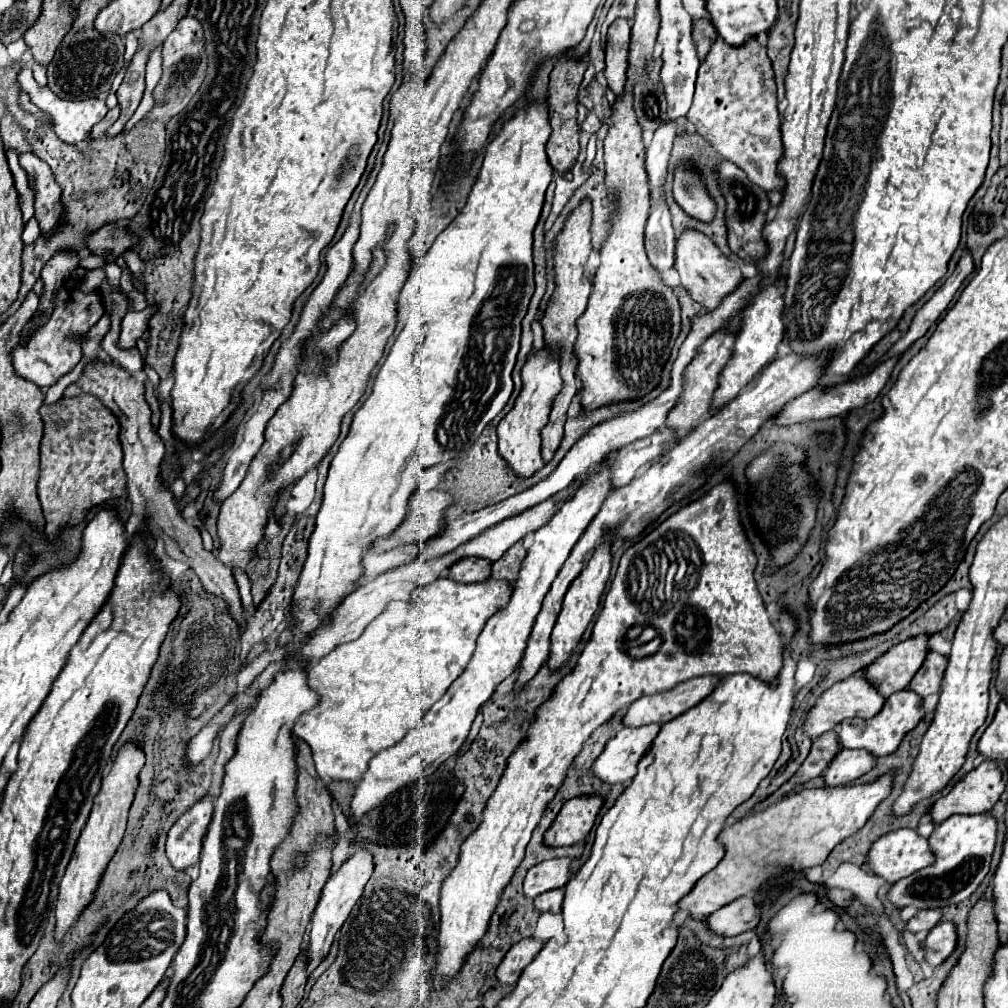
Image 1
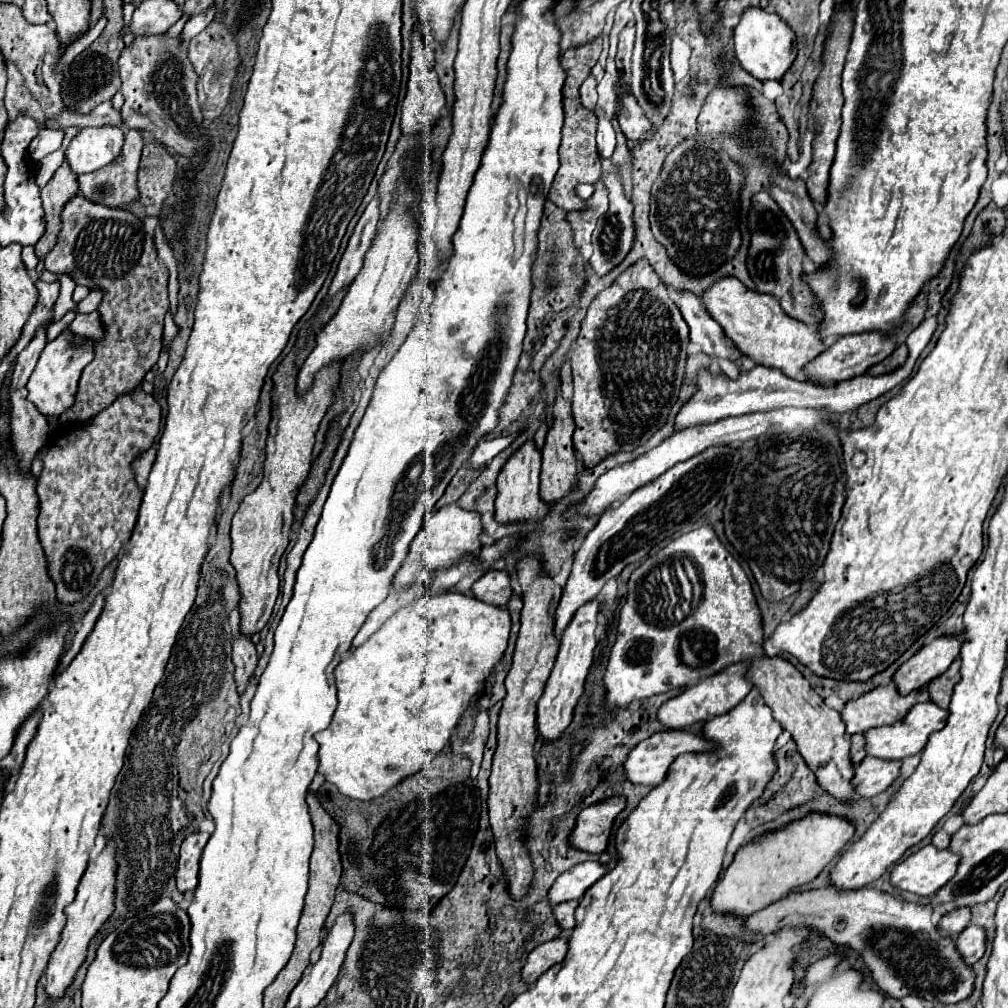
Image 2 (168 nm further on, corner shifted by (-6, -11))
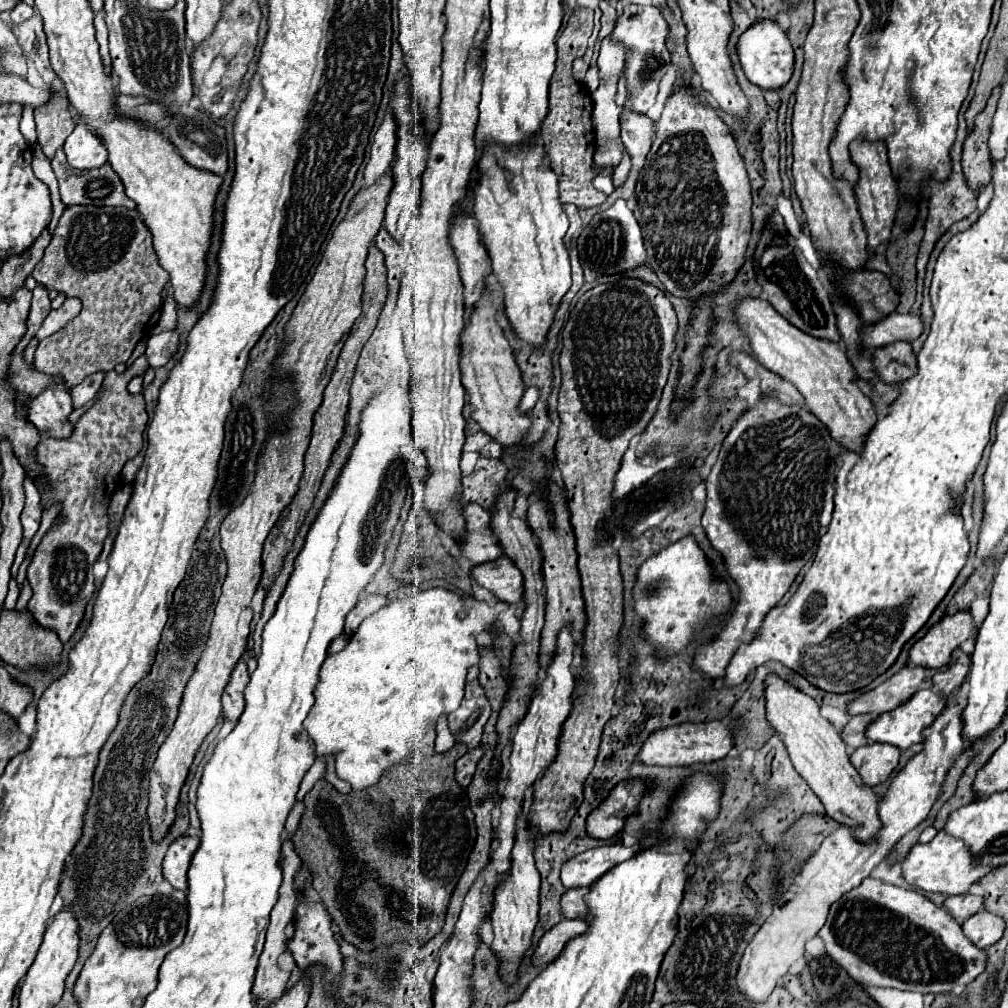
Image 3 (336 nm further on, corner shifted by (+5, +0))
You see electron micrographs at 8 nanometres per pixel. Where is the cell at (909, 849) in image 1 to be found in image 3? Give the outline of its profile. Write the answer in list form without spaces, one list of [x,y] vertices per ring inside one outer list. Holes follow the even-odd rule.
[[[937,832],[937,836],[927,844],[919,842],[911,846],[909,854],[901,860],[901,870],[903,870],[903,878],[907,880],[907,884],[919,890],[925,890],[925,892],[941,892],[949,896],[967,892],[973,882],[977,882],[981,876],[991,872],[991,868],[983,868],[983,866],[973,868],[967,846],[961,840],[947,836],[945,832]]]

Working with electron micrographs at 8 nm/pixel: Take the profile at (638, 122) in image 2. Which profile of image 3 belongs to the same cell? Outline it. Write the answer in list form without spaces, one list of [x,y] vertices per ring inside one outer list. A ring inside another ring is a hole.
[[[625,112],[621,116],[621,140],[631,156],[647,156],[653,138],[653,120],[639,116],[637,112]]]

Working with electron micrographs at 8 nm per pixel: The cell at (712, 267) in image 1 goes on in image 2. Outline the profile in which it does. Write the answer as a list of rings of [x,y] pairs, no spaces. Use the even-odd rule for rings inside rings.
[[[736,277],[720,279],[702,295],[702,301],[706,311],[722,325],[724,333],[734,341],[742,355],[750,357],[756,365],[780,369],[784,375],[790,375],[790,379],[808,379],[804,367],[826,349],[814,327],[788,317],[776,297],[746,289]]]

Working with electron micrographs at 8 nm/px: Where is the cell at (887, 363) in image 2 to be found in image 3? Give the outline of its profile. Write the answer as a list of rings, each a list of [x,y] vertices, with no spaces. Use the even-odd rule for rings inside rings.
[[[893,342],[873,350],[873,366],[883,382],[901,382],[915,374],[917,362],[909,342]]]

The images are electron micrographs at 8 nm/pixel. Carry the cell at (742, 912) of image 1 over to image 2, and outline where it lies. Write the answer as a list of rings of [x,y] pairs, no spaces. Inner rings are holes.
[[[824,887],[824,889],[814,889],[814,891],[794,891],[794,893],[786,895],[784,899],[768,905],[766,909],[756,911],[754,915],[750,915],[746,919],[746,929],[762,933],[762,935],[776,933],[784,927],[794,927],[794,925],[812,925],[812,927],[820,929],[834,945],[848,945],[850,949],[854,949],[862,957],[874,983],[894,999],[902,999],[902,997],[914,993],[928,1001],[958,1003],[958,1001],[970,997],[974,991],[976,973],[960,957],[954,939],[950,939],[948,935],[940,935],[938,925],[932,923],[932,907],[930,905],[900,901],[894,895],[878,891],[874,887],[852,891],[852,895],[836,895],[836,891]]]

